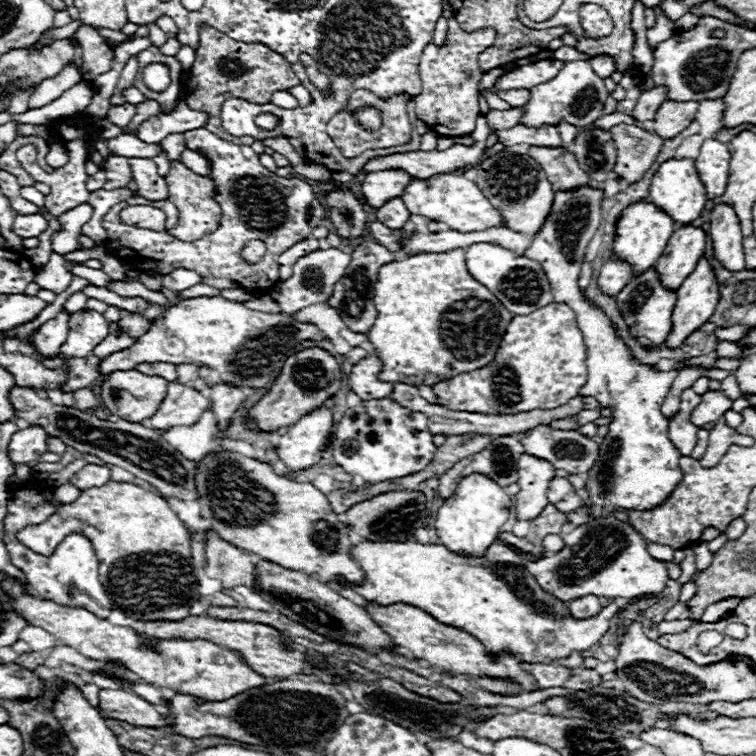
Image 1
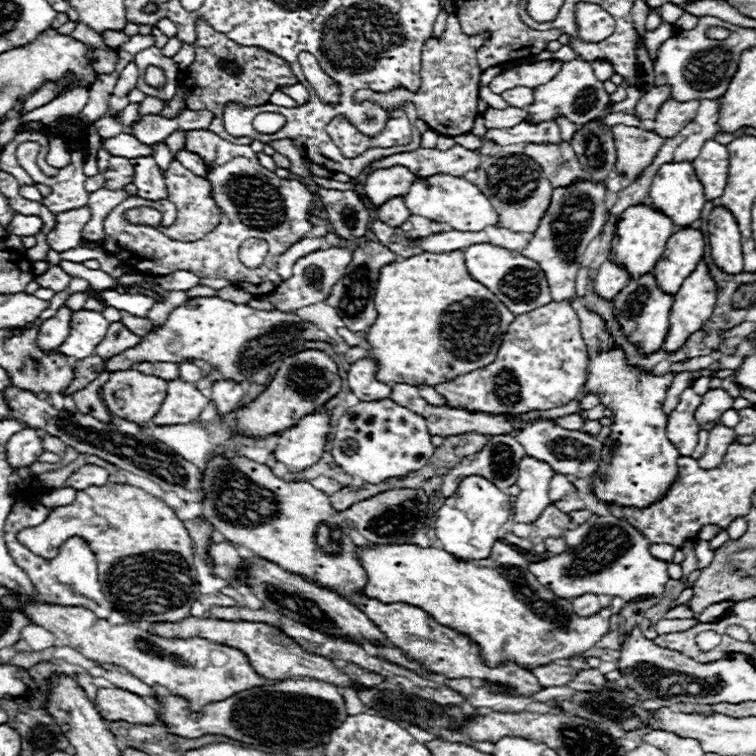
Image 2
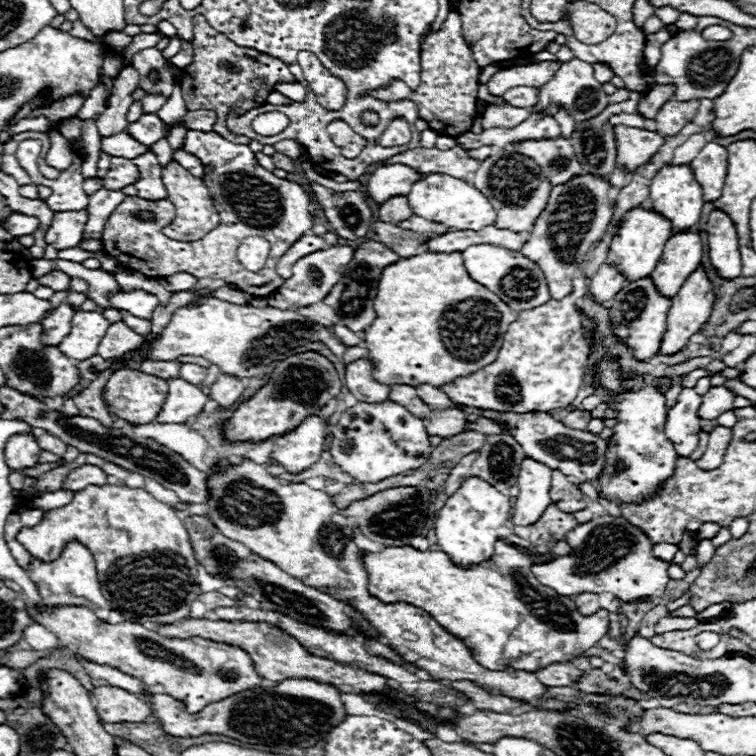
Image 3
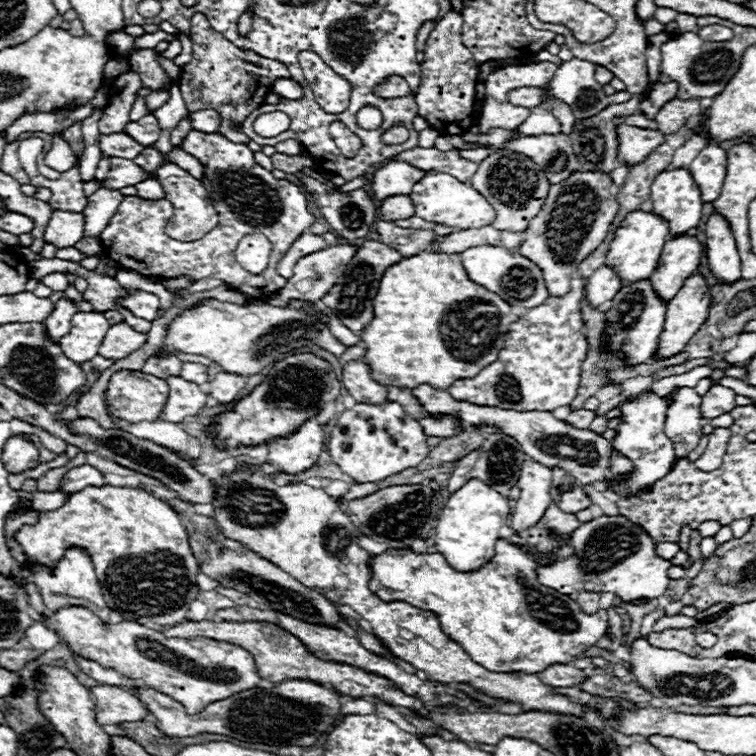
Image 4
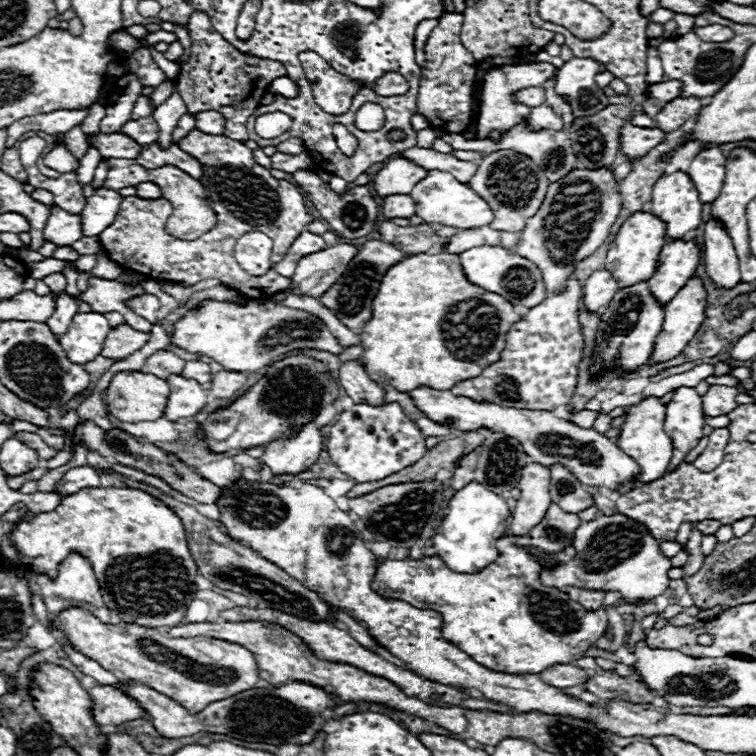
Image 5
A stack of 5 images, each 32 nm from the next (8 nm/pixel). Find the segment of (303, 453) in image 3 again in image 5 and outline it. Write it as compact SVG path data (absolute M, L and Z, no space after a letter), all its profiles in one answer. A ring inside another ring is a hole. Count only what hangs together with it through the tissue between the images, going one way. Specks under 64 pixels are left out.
M310 422L298 436L266 444L260 462L268 466L274 476L300 474L316 464L322 448L322 432L314 426L314 422Z

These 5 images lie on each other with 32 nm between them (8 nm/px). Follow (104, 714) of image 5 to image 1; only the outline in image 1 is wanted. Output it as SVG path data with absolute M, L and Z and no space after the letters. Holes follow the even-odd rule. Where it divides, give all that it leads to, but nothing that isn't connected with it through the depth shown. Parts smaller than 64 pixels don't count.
M100 690L100 712L104 718L124 720L134 726L166 726L168 722L144 698L124 690Z

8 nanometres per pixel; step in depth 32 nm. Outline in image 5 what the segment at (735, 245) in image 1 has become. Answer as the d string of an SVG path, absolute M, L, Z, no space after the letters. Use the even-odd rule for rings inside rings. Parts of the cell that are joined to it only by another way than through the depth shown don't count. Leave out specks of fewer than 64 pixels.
M714 218L704 224L704 268L716 288L734 288L740 282L738 258L724 226Z

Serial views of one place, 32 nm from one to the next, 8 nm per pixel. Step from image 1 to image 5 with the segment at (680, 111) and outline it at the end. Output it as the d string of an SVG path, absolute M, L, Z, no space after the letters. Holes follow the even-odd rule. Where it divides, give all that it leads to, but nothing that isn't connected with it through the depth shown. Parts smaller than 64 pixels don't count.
M674 98L672 102L668 102L664 106L664 110L660 110L660 114L656 114L656 126L664 132L672 132L676 128L680 128L688 118L696 116L702 108L700 98Z

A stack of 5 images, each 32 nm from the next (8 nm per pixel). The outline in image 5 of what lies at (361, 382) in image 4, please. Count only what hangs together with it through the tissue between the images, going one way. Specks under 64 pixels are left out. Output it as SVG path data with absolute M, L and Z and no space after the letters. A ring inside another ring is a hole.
M354 360L340 366L338 382L354 402L368 402L372 406L384 402L384 390L374 380L370 380L364 366Z

